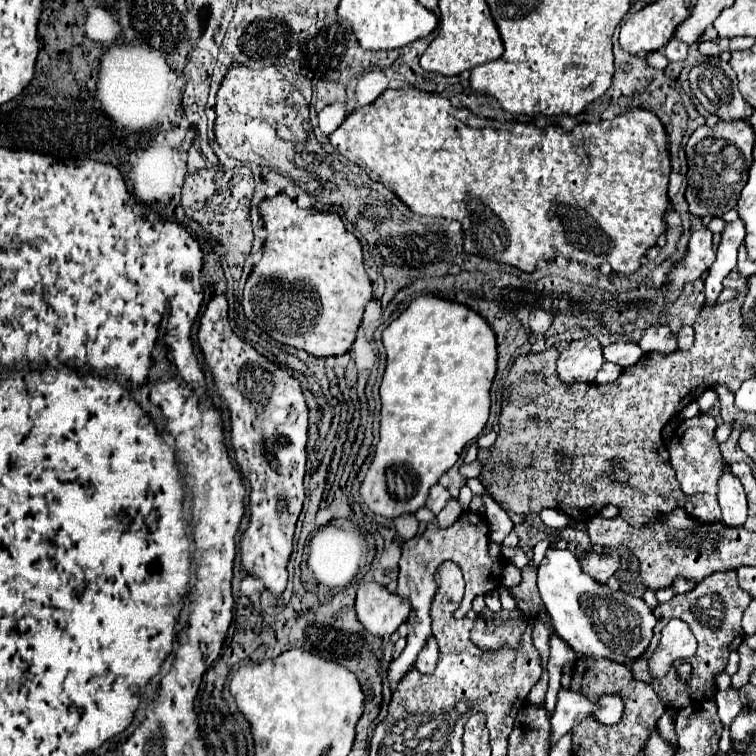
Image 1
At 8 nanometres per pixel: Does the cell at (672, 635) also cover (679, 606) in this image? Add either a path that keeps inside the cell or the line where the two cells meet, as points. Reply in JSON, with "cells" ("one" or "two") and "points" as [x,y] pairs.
{"cells":"two","points":[[649,667],[648,661],[660,644],[661,632],[673,618],[682,619],[692,630],[694,637],[697,639],[696,654]]}

